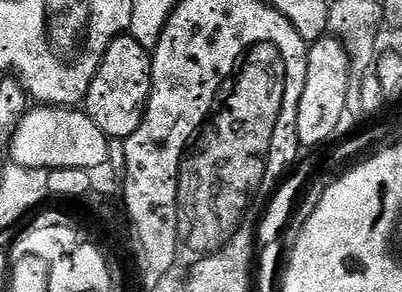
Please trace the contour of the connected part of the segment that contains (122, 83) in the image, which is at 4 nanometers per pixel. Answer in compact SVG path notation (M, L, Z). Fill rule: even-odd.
M124 35L109 43L105 59L87 92L85 111L101 127L108 139L125 139L141 127L147 118L147 101L151 97L151 53L137 37Z

